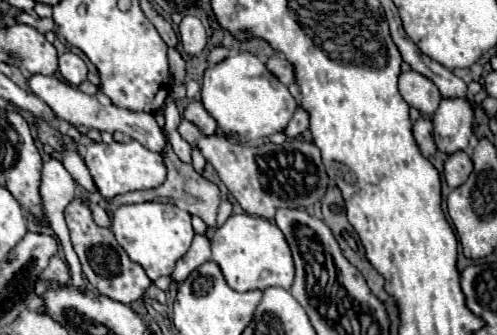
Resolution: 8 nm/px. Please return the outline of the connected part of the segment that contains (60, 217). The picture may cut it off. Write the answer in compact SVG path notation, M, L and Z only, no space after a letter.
M48 158L44 162L42 182L40 182L40 196L42 196L44 218L50 222L54 234L58 236L58 240L64 248L66 262L68 262L70 272L72 272L72 284L78 290L84 292L86 282L84 282L84 276L82 276L78 256L72 250L70 234L68 234L68 228L66 228L66 222L64 222L64 208L66 208L66 204L70 204L70 200L74 200L76 186L74 186L74 178L66 172L62 162L58 162L56 158Z

